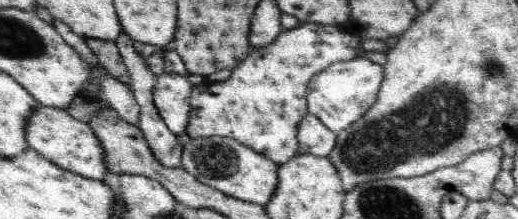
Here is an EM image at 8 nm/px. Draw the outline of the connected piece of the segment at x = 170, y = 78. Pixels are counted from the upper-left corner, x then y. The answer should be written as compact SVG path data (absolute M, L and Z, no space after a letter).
M163 71L154 78L152 100L169 130L184 132L189 118L190 94L194 85L187 75Z

